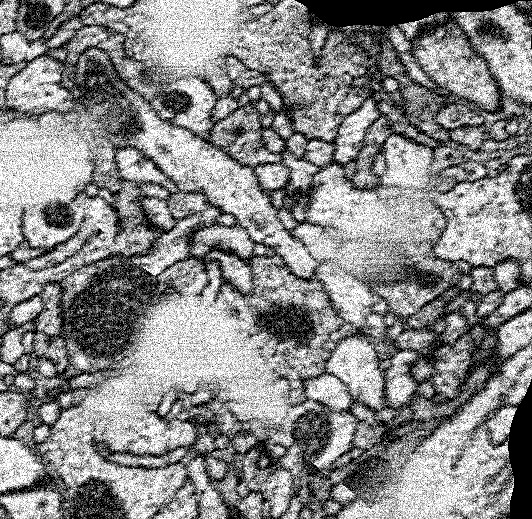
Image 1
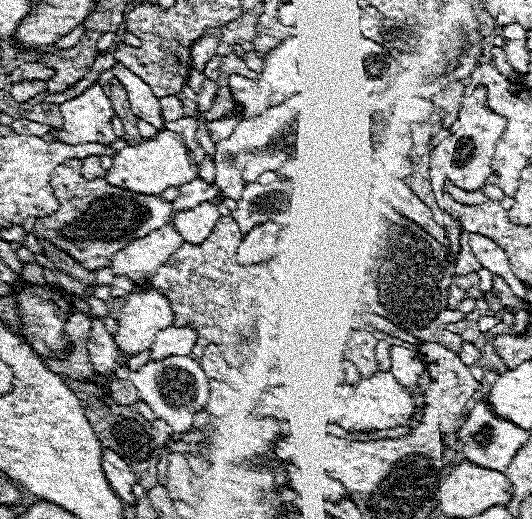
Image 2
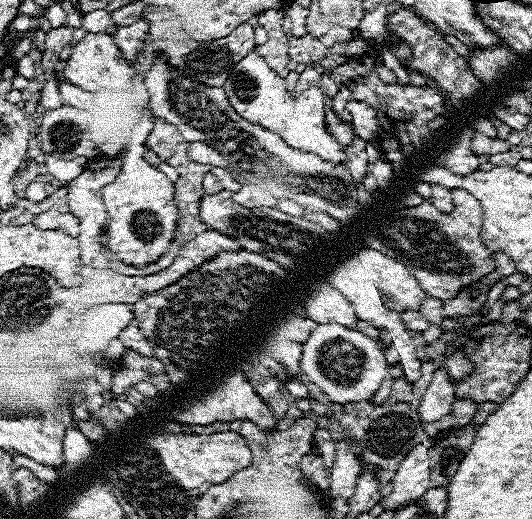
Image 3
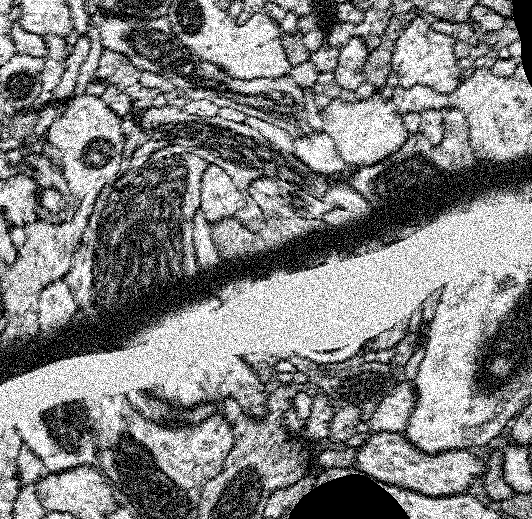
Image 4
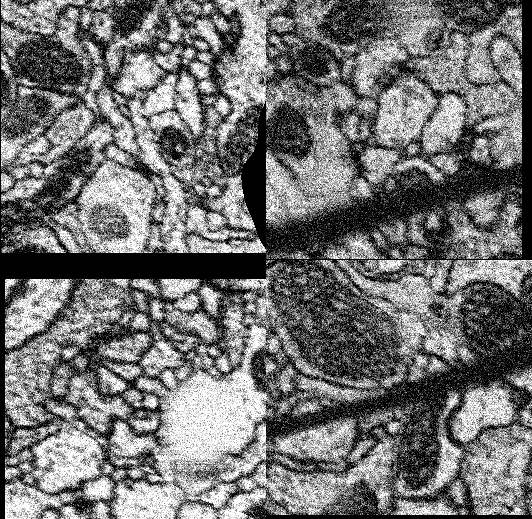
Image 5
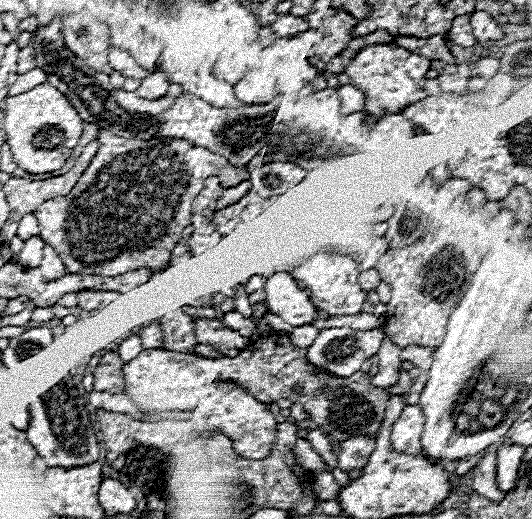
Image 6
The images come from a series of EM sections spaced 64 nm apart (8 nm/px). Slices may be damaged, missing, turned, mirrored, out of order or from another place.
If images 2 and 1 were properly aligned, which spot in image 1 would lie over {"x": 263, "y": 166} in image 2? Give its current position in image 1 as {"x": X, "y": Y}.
{"x": 222, "y": 207}

